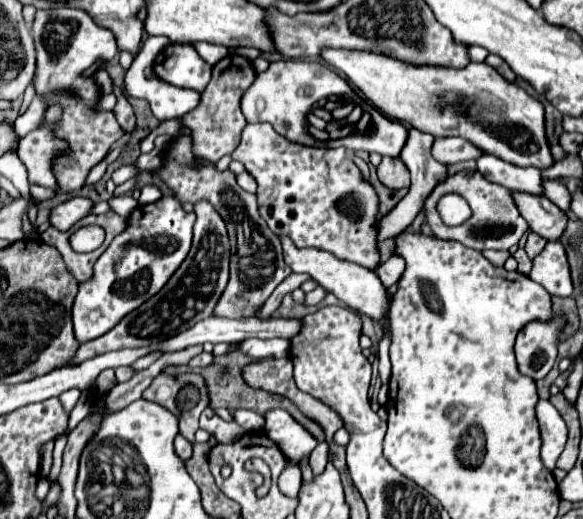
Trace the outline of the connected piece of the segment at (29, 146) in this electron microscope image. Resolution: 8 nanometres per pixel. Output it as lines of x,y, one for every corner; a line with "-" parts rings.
38,127
30,131
18,145
18,157
28,169
28,181
54,189
56,179
52,173
52,159
58,153
66,151
66,143
56,139
52,131
46,127

